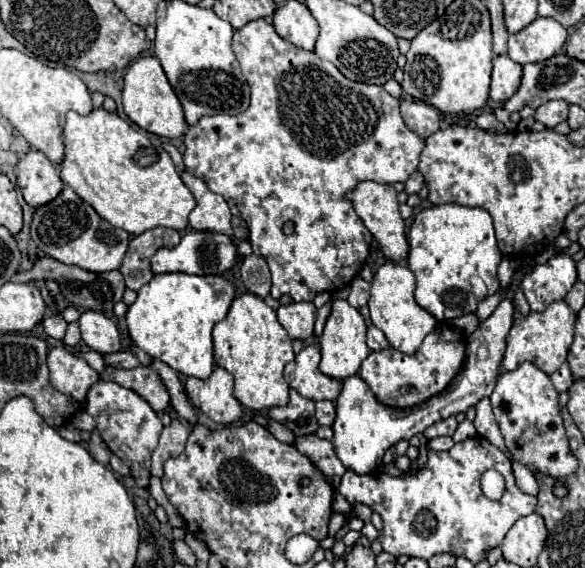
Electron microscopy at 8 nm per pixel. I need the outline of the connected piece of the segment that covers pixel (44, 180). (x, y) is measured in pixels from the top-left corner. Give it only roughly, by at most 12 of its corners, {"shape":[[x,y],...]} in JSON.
{"shape":[[38,150],[26,152],[16,184],[34,208],[64,188],[58,170]]}

